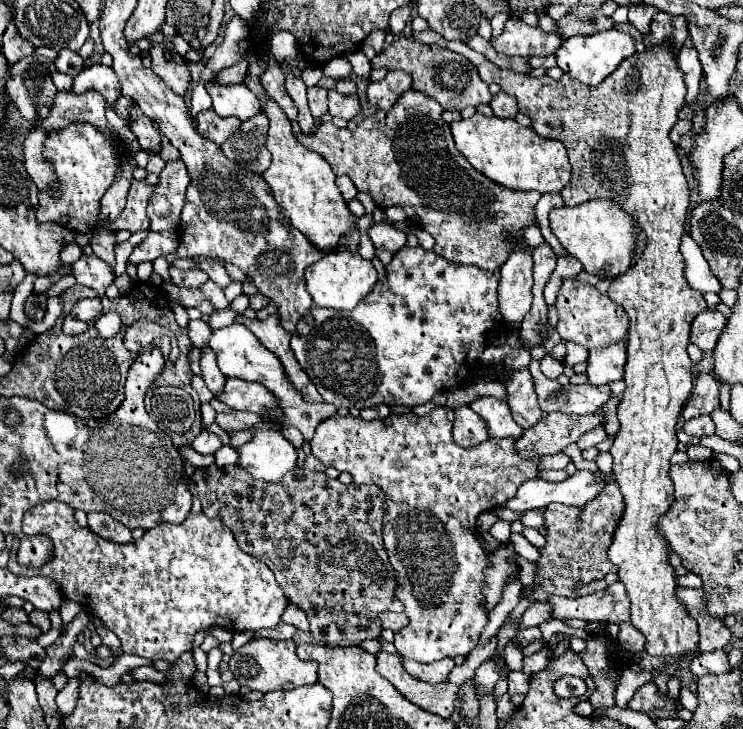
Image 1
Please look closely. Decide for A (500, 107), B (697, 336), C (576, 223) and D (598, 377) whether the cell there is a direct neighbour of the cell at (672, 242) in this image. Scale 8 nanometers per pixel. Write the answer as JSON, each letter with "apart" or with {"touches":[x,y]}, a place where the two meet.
{"A":{"touches":[513,97]},"B":{"touches":[692,321]},"C":{"touches":[613,203]},"D":{"touches":[626,360]}}

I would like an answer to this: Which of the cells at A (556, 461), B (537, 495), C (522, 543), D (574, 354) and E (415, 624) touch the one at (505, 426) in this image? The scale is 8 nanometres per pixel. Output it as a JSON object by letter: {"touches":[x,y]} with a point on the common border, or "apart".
{"A":"apart","B":"apart","C":"apart","D":"apart","E":{"touches":[503,437]}}

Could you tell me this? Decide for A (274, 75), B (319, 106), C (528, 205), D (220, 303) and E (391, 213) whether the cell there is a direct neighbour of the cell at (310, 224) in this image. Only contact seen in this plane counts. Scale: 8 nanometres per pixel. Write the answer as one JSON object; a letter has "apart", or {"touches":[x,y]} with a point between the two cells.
{"A":{"touches":[280,107]},"B":"apart","C":{"touches":[316,152]},"D":"apart","E":"apart"}

